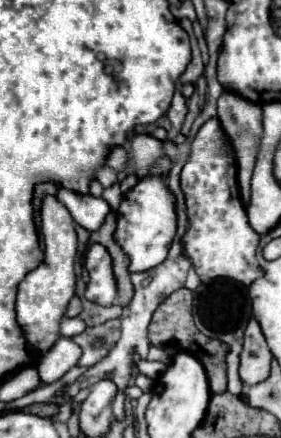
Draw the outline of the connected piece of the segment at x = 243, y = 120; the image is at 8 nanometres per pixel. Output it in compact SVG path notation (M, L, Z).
M224 90L224 94L218 98L218 120L224 128L224 132L228 134L228 138L232 140L232 146L236 152L236 162L238 162L240 194L242 194L242 202L248 204L248 200L250 200L250 178L252 178L254 160L258 154L258 146L252 146L252 144L260 144L260 138L262 138L262 106L242 98L240 94L234 94L232 90Z

